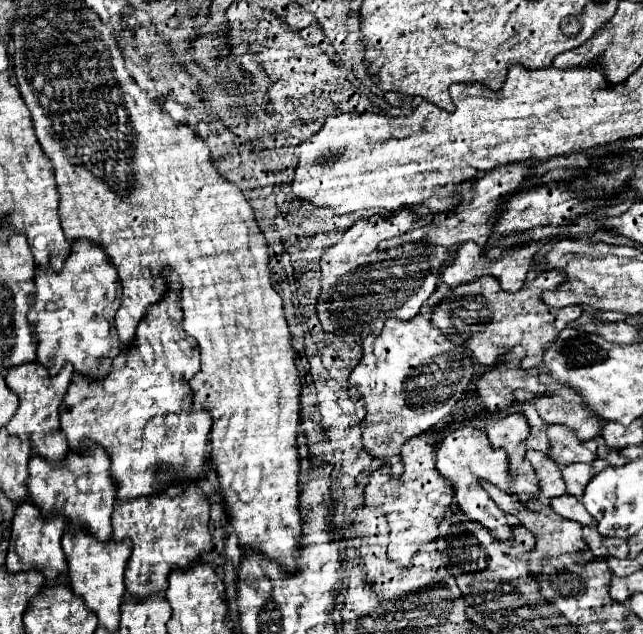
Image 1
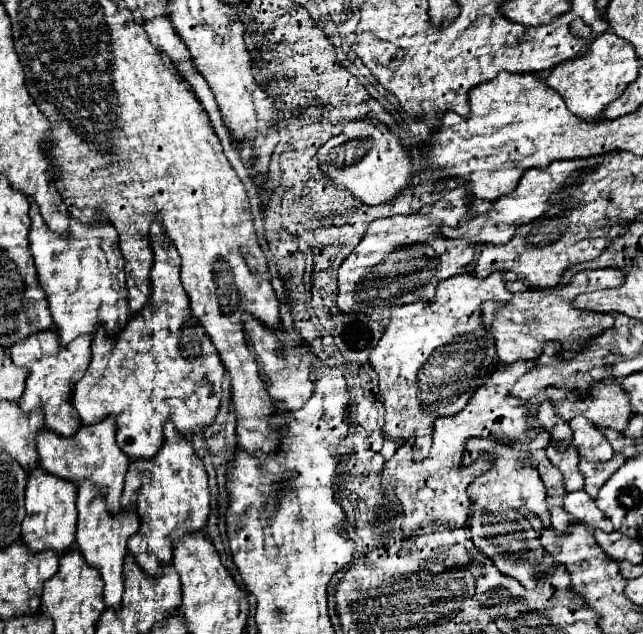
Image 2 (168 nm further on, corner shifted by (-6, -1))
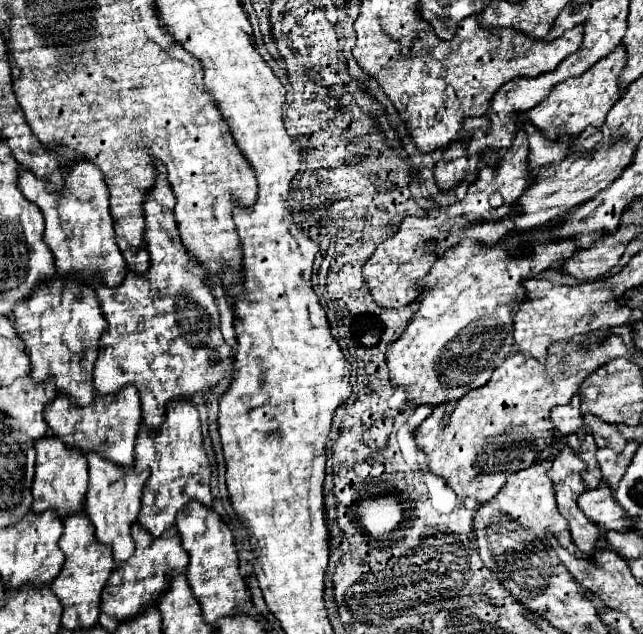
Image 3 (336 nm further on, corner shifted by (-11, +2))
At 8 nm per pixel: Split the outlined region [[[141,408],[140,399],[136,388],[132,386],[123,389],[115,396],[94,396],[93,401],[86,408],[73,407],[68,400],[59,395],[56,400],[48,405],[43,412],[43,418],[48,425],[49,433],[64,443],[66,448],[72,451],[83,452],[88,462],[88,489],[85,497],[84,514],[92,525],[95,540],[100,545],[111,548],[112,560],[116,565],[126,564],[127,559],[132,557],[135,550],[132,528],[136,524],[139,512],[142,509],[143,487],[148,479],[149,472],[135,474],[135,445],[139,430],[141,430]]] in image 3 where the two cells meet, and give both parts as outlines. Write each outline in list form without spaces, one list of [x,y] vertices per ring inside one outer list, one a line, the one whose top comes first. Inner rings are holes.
[[[132,386],[115,396],[94,396],[86,408],[73,407],[68,400],[57,395],[43,412],[49,433],[55,440],[63,442],[66,448],[85,455],[96,453],[125,471],[135,466],[135,445],[142,426],[141,416],[139,395]]]
[[[96,453],[86,455],[88,462],[88,489],[85,497],[84,514],[92,525],[95,540],[100,545],[111,548],[112,560],[116,565],[126,564],[135,550],[132,528],[142,509],[143,487],[149,472],[135,474],[134,470],[125,471],[111,461],[103,460]]]

